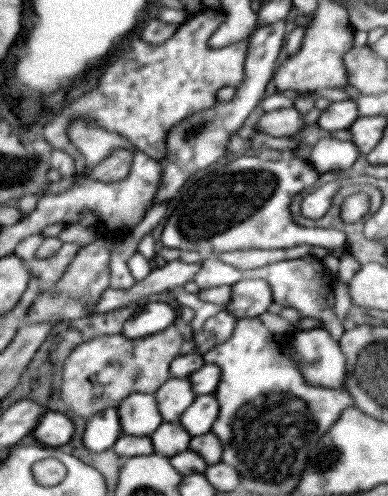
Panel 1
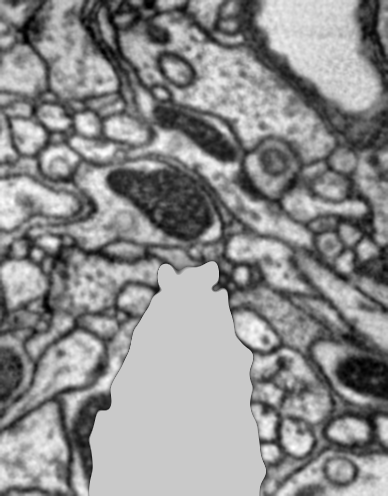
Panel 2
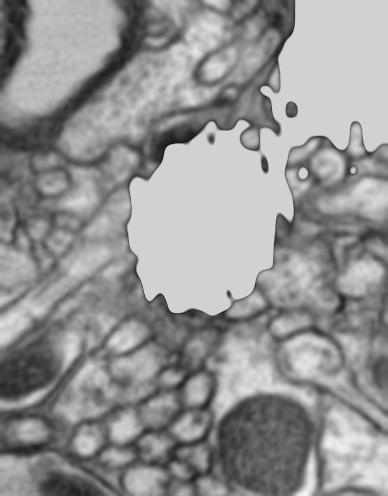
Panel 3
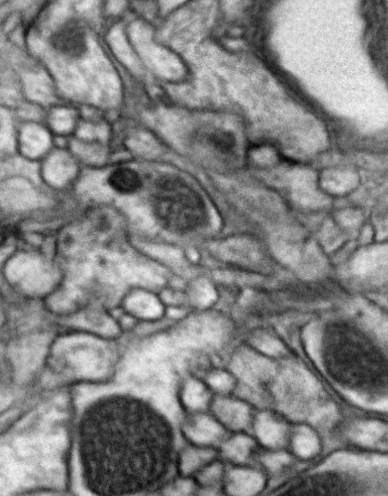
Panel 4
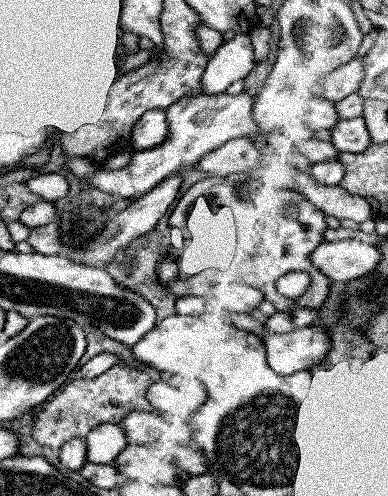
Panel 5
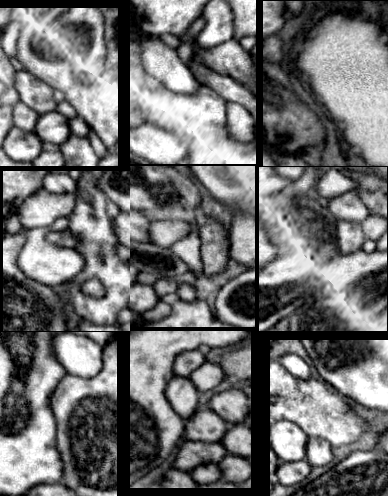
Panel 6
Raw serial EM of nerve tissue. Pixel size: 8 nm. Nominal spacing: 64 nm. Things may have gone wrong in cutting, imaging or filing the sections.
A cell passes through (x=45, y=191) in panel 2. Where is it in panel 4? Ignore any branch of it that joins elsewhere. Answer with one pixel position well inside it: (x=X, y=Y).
(x=15, y=196)

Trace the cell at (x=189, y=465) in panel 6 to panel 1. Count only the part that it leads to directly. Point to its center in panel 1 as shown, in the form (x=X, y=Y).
(x=208, y=445)

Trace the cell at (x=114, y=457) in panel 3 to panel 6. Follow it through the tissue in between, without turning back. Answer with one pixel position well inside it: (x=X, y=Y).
(x=290, y=475)

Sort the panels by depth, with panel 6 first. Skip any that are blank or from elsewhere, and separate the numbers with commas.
6, 5, 4, 3, 2, 1

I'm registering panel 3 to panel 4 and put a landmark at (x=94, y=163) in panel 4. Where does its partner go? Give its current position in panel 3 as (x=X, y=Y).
(x=293, y=163)

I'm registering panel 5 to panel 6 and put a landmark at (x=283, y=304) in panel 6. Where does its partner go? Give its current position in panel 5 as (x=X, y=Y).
(x=93, y=317)

